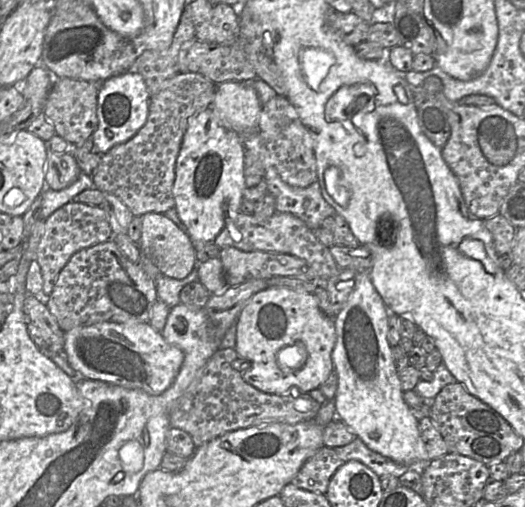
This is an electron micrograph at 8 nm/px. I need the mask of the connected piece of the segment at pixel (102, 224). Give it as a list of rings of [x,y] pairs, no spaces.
[[[72,201],[52,213],[45,220],[44,233],[36,251],[36,260],[40,265],[43,278],[43,294],[47,296],[51,294],[58,274],[73,254],[108,241],[111,237],[112,229],[108,216],[100,206]]]

